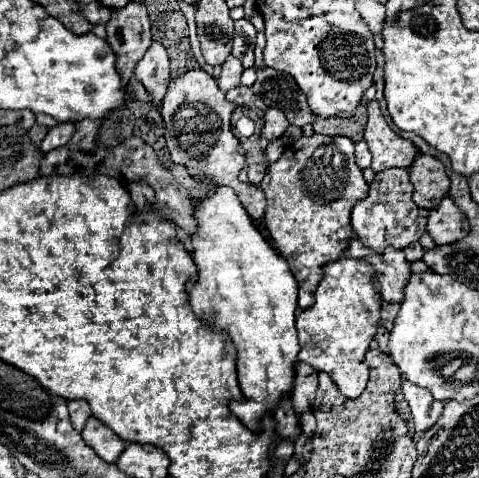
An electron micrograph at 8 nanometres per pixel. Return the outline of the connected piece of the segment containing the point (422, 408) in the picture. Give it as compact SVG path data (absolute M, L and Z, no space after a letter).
M402 382L402 392L404 398L410 404L412 418L414 418L414 428L416 428L416 438L420 438L428 428L436 424L436 420L442 416L444 402L436 400L426 388L420 388L410 382Z

